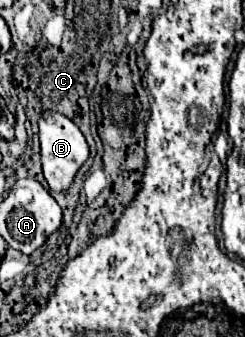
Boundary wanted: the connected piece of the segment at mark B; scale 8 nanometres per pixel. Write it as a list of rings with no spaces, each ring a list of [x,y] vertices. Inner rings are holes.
[[[43,111],[39,117],[39,139],[41,139],[41,163],[43,163],[43,175],[49,183],[49,189],[53,191],[67,191],[77,169],[87,161],[89,157],[89,145],[79,131],[79,127],[65,115],[57,111]]]

